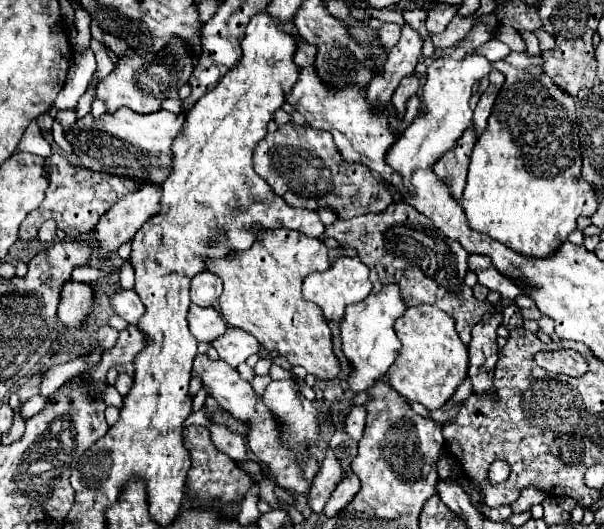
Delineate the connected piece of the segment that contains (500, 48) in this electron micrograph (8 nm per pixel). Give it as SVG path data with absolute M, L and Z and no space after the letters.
M490 39L486 45L478 47L476 51L478 51L478 53L482 53L482 55L484 55L488 61L504 59L504 57L510 53L508 45L504 45L504 43L502 43L502 41L498 41L498 39Z

